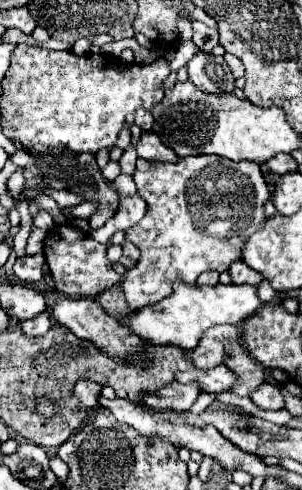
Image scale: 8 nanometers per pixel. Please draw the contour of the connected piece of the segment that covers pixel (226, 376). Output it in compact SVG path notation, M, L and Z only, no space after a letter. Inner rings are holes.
M221 364L221 366L213 368L213 370L199 370L199 368L195 368L191 372L177 372L175 380L181 382L181 384L187 384L189 380L197 380L203 392L219 394L219 392L229 392L231 386L235 384L237 376L225 364Z

